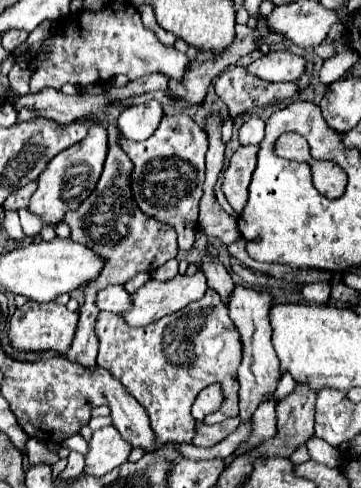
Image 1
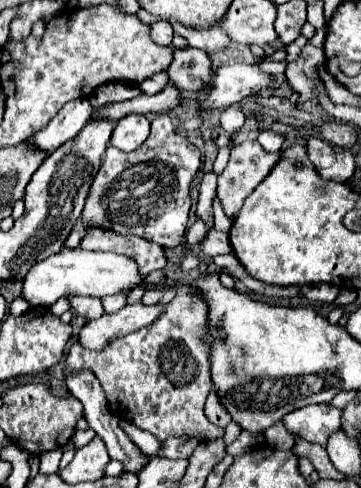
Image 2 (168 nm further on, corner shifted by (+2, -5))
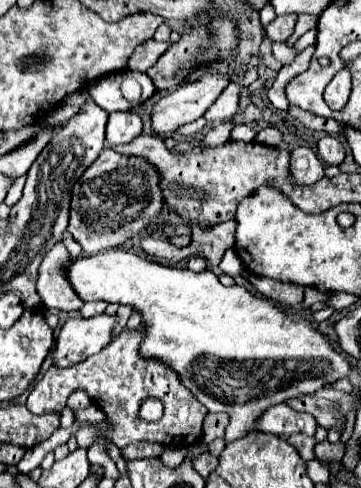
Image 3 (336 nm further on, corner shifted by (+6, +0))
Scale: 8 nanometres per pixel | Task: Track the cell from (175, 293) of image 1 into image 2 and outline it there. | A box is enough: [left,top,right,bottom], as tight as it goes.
[78,302,166,350]

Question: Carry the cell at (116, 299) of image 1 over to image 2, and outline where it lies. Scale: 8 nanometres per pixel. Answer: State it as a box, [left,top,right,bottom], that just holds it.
[70,296,104,320]

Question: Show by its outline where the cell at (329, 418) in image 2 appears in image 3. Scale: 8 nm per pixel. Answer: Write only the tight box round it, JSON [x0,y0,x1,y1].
[254,403,316,435]

